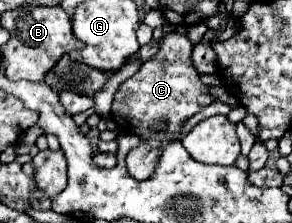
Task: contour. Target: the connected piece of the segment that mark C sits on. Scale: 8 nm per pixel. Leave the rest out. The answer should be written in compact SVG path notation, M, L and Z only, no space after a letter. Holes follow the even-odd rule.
M169 33L161 41L161 47L153 59L143 63L141 69L119 87L111 105L111 119L117 123L119 131L135 133L141 139L161 139L161 145L169 145L169 141L179 139L181 125L189 117L215 101L215 97L209 95L209 87L205 87L199 79L199 73L191 61L191 51L193 43L189 43L187 35ZM157 119L167 123L163 133L151 131Z

